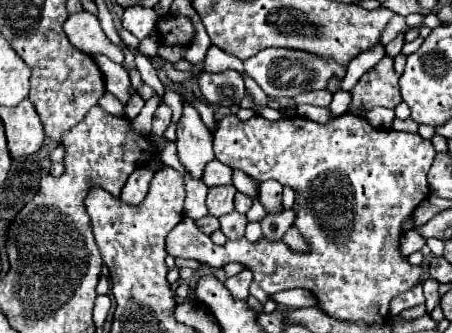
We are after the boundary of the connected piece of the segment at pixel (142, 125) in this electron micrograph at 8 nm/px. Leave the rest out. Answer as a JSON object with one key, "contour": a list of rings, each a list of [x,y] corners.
{"contour":[[[154,94],[154,96],[144,104],[142,112],[140,112],[134,120],[130,120],[132,126],[136,128],[136,132],[150,134],[150,128],[152,128],[152,116],[154,116],[154,112],[156,112],[156,108],[158,108],[160,102],[162,102],[162,98],[160,98],[158,94]]]}

